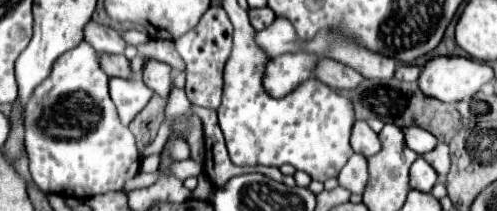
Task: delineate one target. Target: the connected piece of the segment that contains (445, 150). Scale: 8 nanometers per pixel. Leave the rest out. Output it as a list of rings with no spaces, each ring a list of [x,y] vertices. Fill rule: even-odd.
[[[439,143],[431,153],[425,153],[423,159],[431,163],[431,167],[437,171],[437,175],[443,179],[451,167],[451,157],[449,157],[449,147],[445,143]]]

